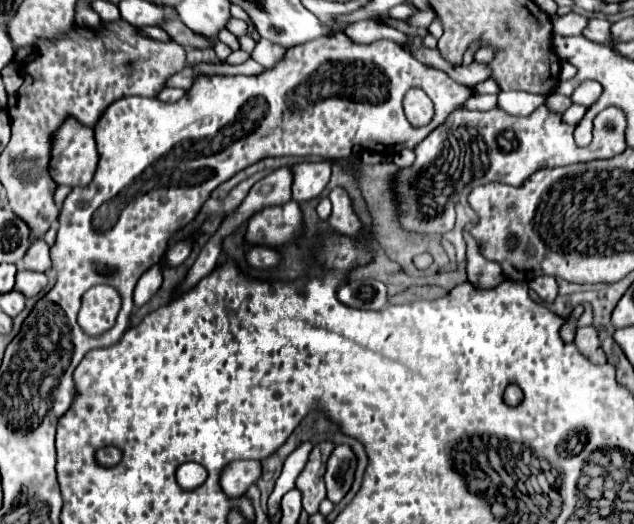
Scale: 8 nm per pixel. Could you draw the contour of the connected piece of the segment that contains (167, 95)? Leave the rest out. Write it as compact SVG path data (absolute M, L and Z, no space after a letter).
M164 88L158 94L158 100L162 100L162 102L178 102L184 94L186 94L186 90L182 90L182 88Z

